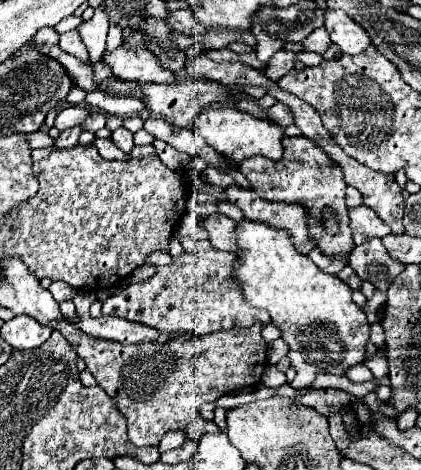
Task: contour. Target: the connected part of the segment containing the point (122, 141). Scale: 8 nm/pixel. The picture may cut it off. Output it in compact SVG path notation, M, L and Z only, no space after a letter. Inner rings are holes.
M120 126L118 130L112 132L110 140L124 152L124 154L130 154L130 150L134 148L134 138L132 138L132 132L128 132L124 126Z

